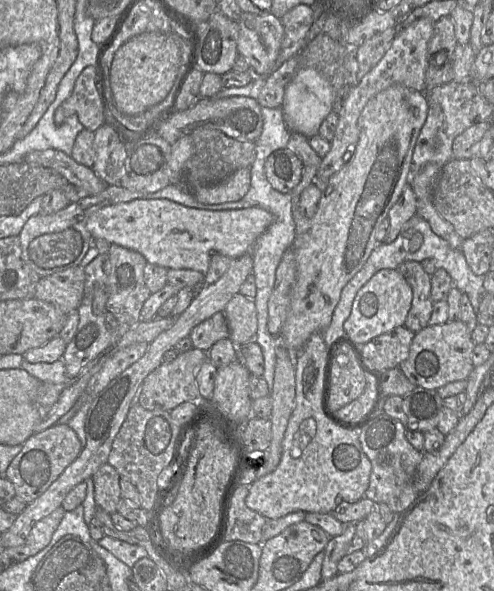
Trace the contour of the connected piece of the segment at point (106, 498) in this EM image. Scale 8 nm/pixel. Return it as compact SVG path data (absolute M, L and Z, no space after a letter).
M108 462L103 464L92 476L96 509L108 514L117 511L121 501L120 475Z

